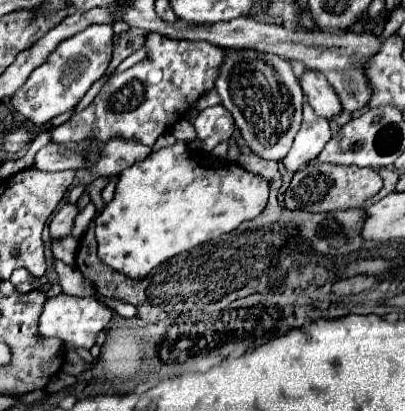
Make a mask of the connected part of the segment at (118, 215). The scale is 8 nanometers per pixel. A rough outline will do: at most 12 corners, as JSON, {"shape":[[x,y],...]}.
{"shape":[[175,143],[119,175],[99,257],[153,267],[257,217],[267,179]]}

